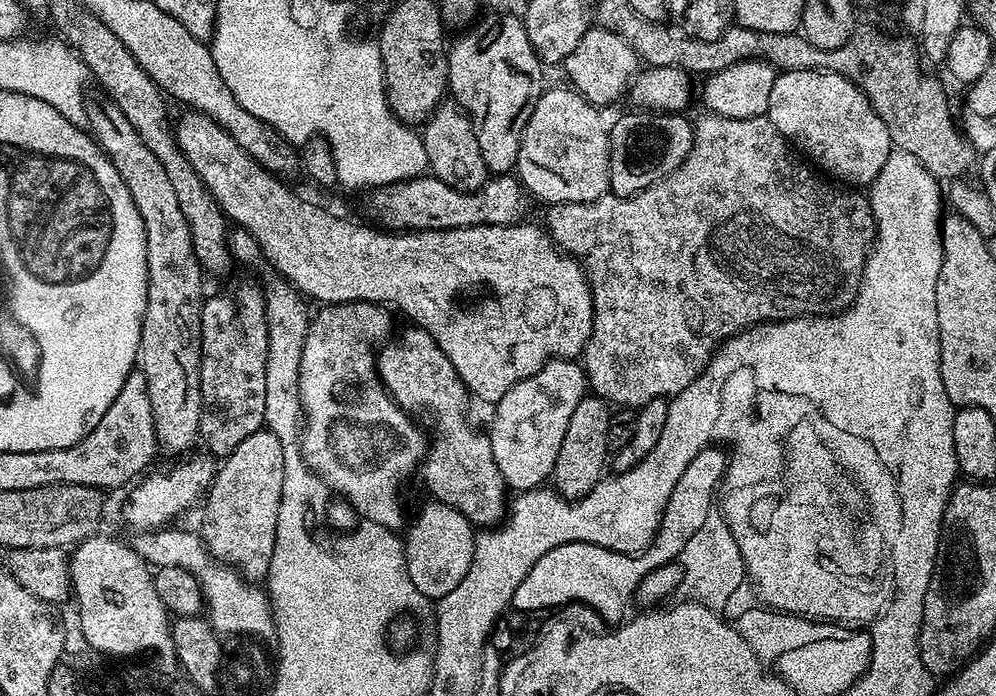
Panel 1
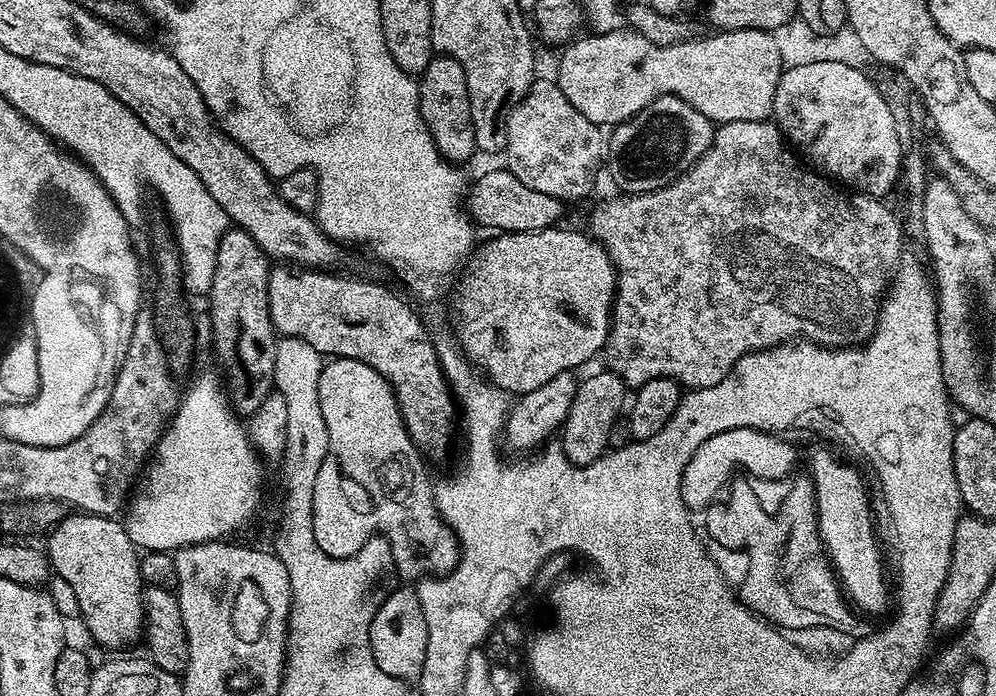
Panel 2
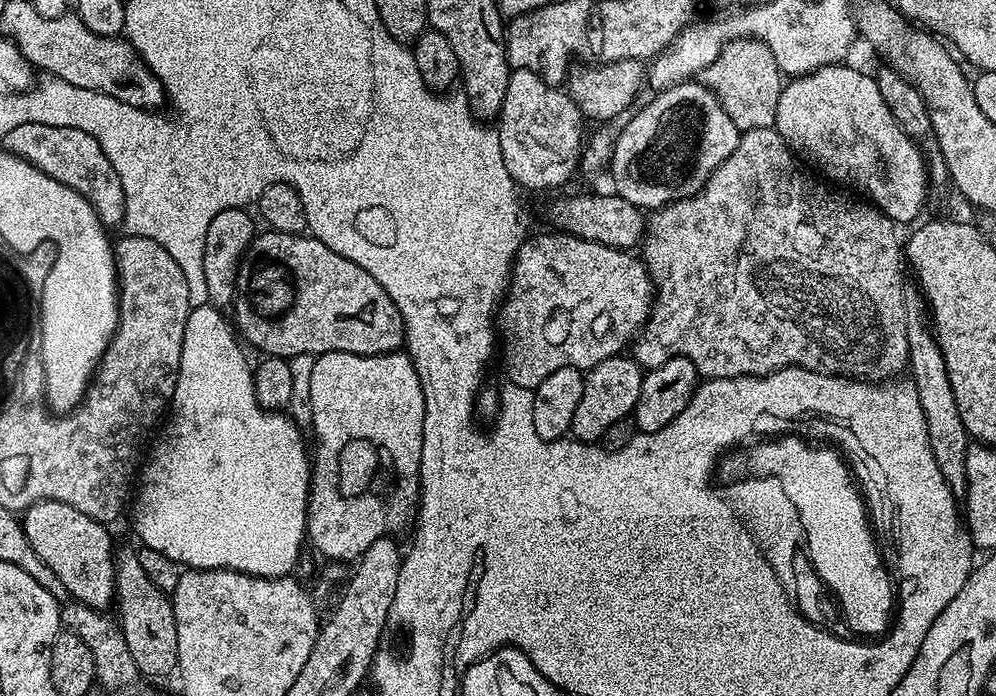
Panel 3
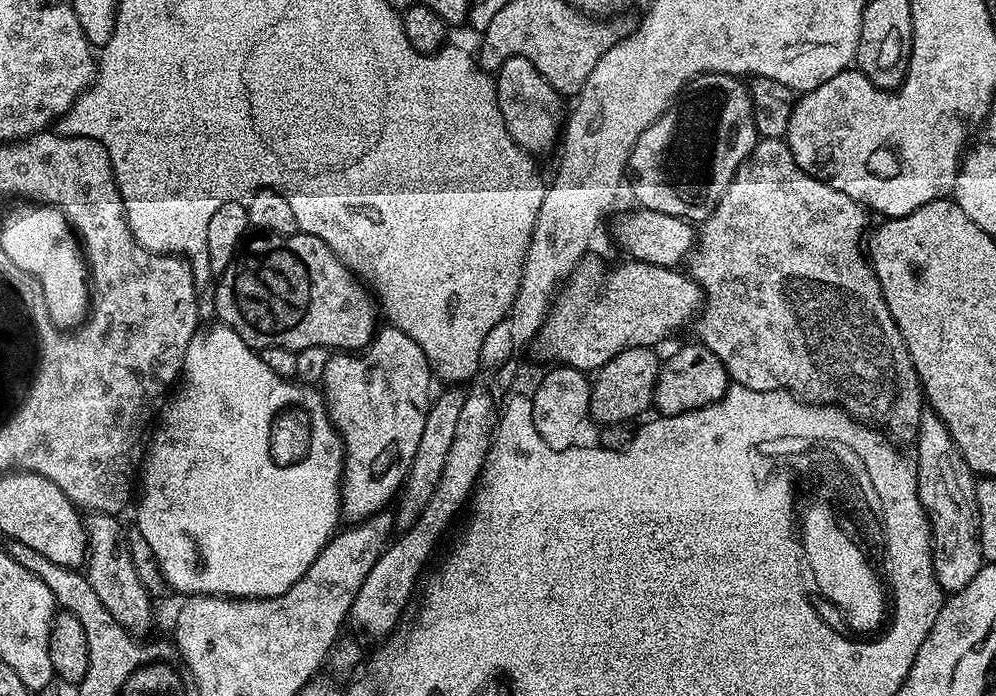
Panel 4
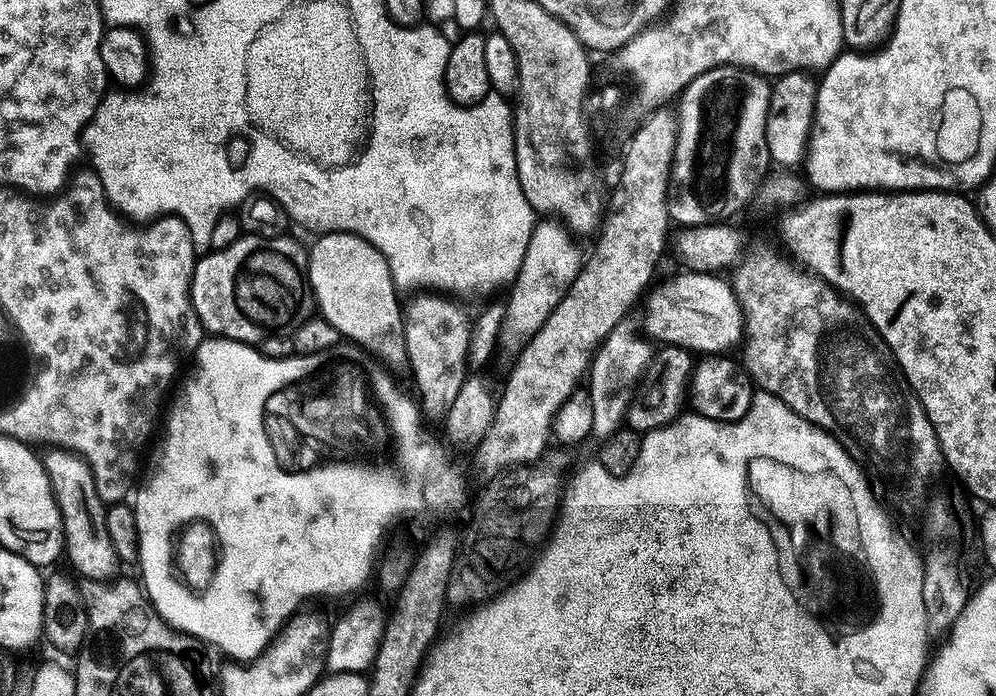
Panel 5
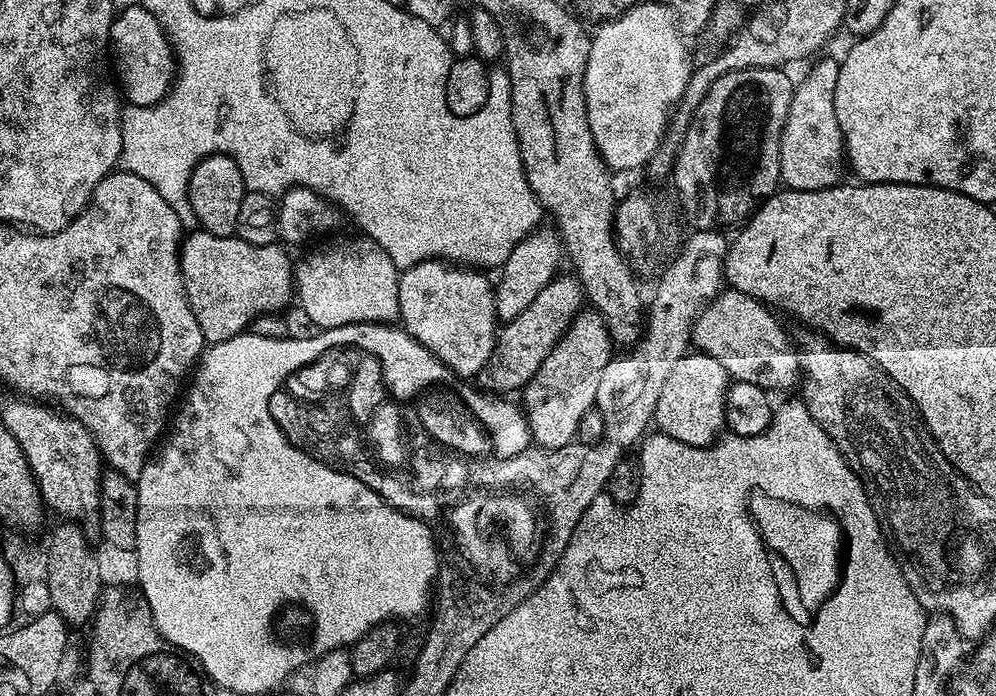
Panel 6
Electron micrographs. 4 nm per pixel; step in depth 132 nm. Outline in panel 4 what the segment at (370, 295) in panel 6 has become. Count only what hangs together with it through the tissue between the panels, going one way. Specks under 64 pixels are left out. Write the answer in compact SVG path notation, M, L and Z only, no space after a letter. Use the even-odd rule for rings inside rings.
M384 326L377 331L370 347L363 354L333 355L326 362L323 384L328 416L332 419L331 427L337 429L344 444L340 510L345 521L367 520L375 512L385 511L397 499L408 477L414 454L418 454L418 442L422 442L422 426L426 426L428 406L434 396L434 373L422 346L418 346L414 338L410 338L400 328Z

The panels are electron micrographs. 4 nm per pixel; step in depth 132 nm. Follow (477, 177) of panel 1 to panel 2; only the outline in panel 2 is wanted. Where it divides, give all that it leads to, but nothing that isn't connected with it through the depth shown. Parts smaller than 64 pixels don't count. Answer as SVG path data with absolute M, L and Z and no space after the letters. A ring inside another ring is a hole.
M433 55L419 86L420 113L441 156L449 162L461 162L460 160L468 160L472 155L477 155L474 122L470 114L470 94L466 86L466 74L460 63L452 56Z

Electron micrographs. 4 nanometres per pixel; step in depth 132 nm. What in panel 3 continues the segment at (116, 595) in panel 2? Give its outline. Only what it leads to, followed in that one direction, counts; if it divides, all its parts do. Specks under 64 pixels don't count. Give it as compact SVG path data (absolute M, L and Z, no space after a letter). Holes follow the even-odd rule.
M41 500L23 513L22 523L24 533L45 569L56 575L56 580L69 592L73 601L85 604L91 608L107 609L107 604L113 603L116 596L116 561L112 552L112 536L107 532L101 521L82 514L82 510L74 510L74 506L63 504L57 500Z

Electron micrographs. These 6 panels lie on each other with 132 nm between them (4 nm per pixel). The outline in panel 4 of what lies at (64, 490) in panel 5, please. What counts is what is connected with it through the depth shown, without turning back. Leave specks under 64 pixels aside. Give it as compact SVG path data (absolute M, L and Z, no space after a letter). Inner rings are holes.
M88 512L83 517L84 529L88 535L88 555L86 575L94 594L102 598L102 606L130 633L144 634L152 628L153 597L149 596L138 570L134 570L132 555L128 549L129 537L124 536L124 528L111 512Z

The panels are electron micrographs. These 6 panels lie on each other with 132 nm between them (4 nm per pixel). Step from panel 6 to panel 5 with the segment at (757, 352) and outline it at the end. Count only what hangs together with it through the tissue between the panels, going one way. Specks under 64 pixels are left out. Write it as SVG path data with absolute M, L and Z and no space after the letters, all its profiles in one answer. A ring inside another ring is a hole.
M684 270L681 273L681 276L676 276L665 284L657 283L647 293L643 301L644 328L653 337L648 336L653 341L661 340L661 345L686 348L693 354L724 354L729 351L731 344L739 345L744 335L744 313L740 311L740 303L732 292L731 283L725 277L723 280L723 275L711 272Z

